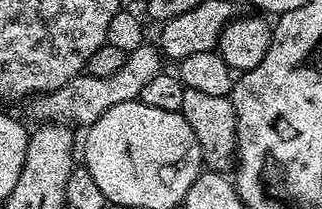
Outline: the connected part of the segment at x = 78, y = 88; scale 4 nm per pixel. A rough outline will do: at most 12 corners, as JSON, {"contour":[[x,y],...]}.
{"contour":[[154,44],[105,79],[80,75],[26,102],[35,123],[89,127],[138,101],[165,65]]}

